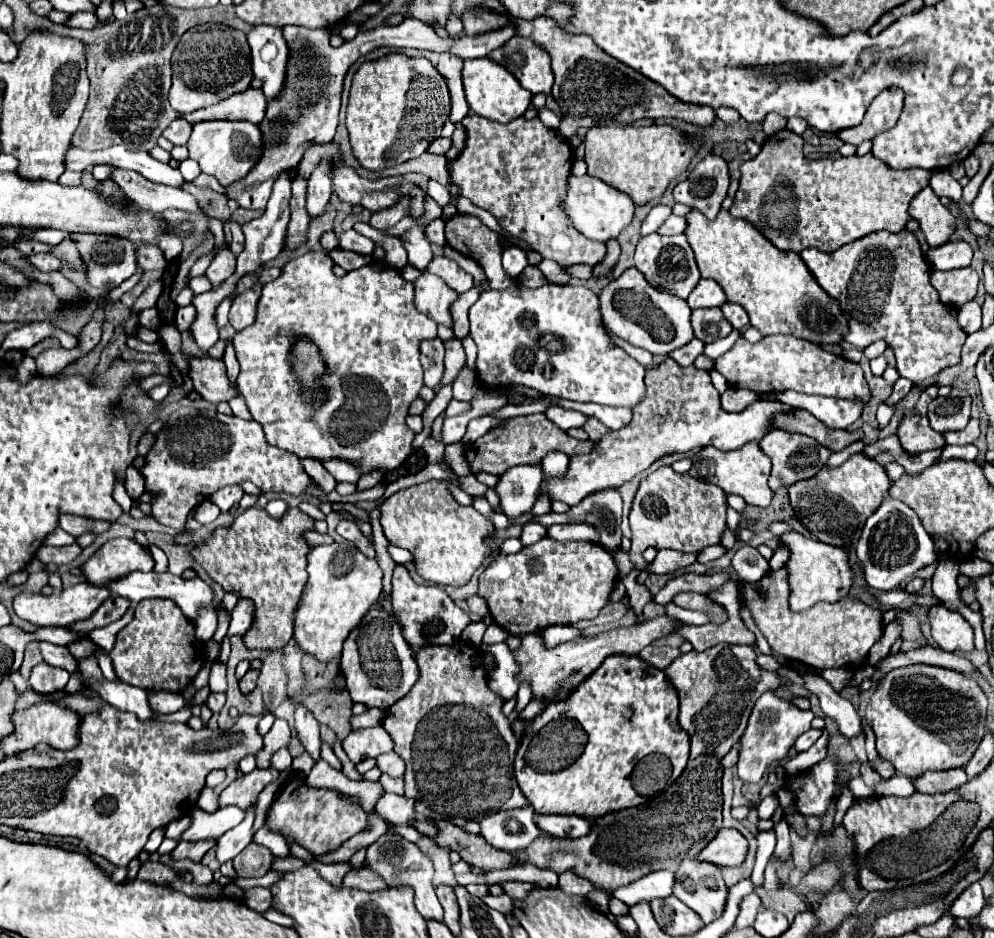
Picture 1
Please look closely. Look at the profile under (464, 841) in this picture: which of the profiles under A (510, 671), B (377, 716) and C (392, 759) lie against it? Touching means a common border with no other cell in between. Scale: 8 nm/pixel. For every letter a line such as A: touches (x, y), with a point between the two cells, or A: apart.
A: apart
B: apart
C: apart

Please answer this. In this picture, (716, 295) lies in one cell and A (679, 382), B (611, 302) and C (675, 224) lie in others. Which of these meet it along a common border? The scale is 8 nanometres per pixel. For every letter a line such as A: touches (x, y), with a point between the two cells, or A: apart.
A: apart
B: touches (689, 305)
C: apart

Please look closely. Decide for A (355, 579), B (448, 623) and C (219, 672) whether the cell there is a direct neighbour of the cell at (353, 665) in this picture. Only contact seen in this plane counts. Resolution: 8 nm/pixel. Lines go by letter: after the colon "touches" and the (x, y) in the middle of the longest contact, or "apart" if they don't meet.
A: touches (352, 630)
B: touches (401, 632)
C: apart

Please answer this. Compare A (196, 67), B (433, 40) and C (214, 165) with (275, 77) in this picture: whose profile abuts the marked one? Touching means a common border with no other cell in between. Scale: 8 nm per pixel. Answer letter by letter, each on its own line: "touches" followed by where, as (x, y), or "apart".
A: touches (250, 55)
B: touches (286, 68)
C: apart

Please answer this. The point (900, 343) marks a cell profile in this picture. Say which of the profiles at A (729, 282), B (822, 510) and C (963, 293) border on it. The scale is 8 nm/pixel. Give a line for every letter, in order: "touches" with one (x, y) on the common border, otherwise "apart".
A: touches (827, 294)
B: apart
C: touches (938, 294)

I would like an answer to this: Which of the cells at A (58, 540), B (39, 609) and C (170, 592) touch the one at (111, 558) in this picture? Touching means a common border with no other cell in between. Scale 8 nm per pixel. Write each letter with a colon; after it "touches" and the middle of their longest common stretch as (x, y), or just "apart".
A: apart
B: touches (96, 585)
C: touches (128, 575)

